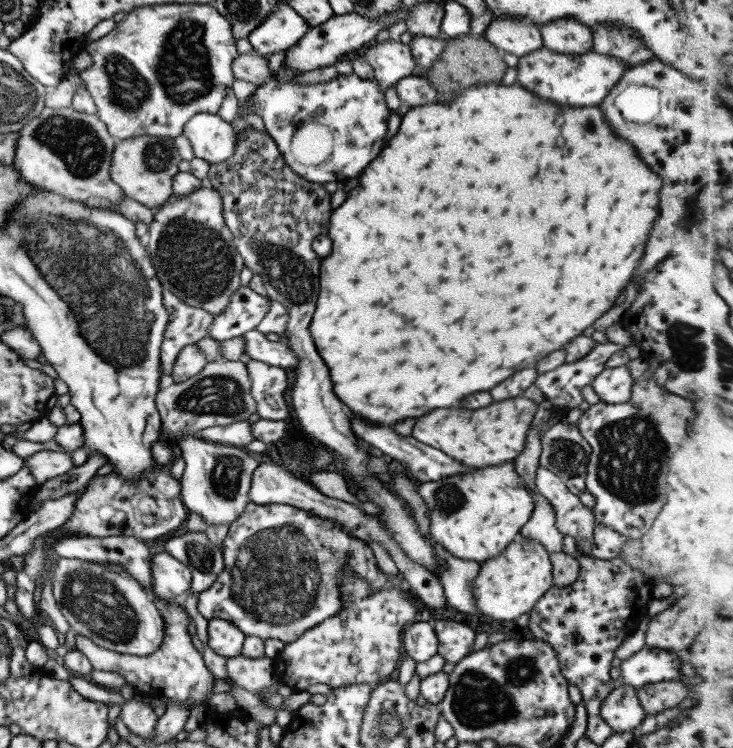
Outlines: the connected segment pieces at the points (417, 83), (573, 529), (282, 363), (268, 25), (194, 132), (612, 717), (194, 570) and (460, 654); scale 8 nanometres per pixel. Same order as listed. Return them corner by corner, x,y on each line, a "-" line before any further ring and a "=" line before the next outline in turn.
406,76
398,80
394,85
399,100
407,103
410,108
422,106
423,104
434,104
437,102
437,94
423,76
=
539,465
535,469
535,490
550,502
557,530
571,536
574,544
589,555
594,524
591,509
583,506
579,498
567,490
562,478
=
255,329
244,332
242,338
243,342
245,342
245,345
243,345
243,353
247,354
247,356
251,356
251,360
265,362
265,364
277,366
283,370
285,368
292,369
295,363
297,363
297,356
289,350
289,346
287,346
286,342
283,340
269,341
263,333
257,332
=
286,2
275,3
271,13
251,29
247,40
259,55
287,50
301,39
309,25
=
201,112
191,116
181,135
187,138
193,157
209,164
227,161
235,151
236,133
231,124
221,120
216,113
=
620,683
601,701
599,717
612,731
631,732
645,718
636,696
636,689
=
185,532
164,543
163,550
184,564
190,573
190,592
204,592
223,569
222,550
211,546
205,532
=
439,620
433,624
437,636
437,655
445,663
455,665
470,654
475,640
475,631
460,622

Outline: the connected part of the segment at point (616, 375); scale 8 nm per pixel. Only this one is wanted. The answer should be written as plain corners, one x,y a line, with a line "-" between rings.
625,364
617,368
605,368
590,382
590,386
601,402
619,404
631,396
633,381

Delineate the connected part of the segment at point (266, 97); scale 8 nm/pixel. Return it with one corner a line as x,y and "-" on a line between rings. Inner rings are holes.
337,73
330,80
301,85
295,78
277,81
275,76
272,76
267,82
257,85
254,90
245,100
245,104
241,104
239,114
256,116
260,120
260,125
265,127
264,133
278,148
285,164
307,182
342,183
348,178
355,178
378,156
383,146
390,112
384,94
380,92
377,81
373,79
361,79
353,73
-
248,109
252,111
252,115
248,115
-
309,122
323,124
332,133
331,154
327,156
327,160
323,160
323,165
303,166
295,162
289,152
293,132

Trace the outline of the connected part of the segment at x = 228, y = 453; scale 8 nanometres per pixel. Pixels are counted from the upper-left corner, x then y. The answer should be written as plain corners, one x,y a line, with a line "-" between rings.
181,434
181,436
170,441
174,444
177,454
185,462
182,476
179,479
183,506
187,508
188,513
195,512
197,516
203,516
205,518
203,522
207,522
207,526
230,525
243,512
247,501
249,501
247,491
250,487
251,471
257,467
260,458
243,448
207,442
207,440
199,438
197,434

